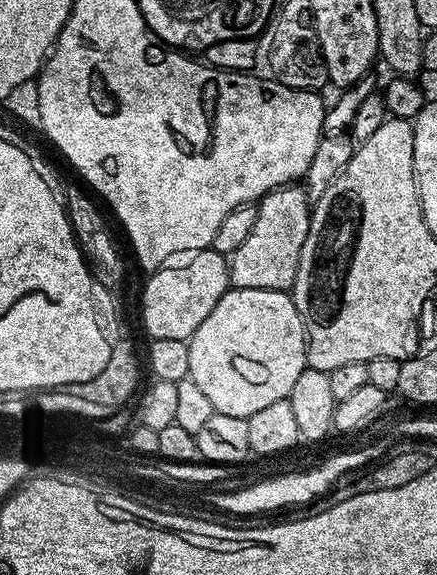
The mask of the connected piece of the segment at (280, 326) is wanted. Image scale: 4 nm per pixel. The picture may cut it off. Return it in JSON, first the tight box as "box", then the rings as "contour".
{"box":[187,287,306,420],"contour":[[[241,287],[229,289],[220,298],[218,305],[214,305],[210,317],[206,317],[206,321],[202,321],[202,325],[198,325],[198,329],[192,334],[191,339],[187,340],[187,345],[190,349],[190,369],[188,370],[190,378],[194,381],[194,385],[198,385],[198,389],[202,389],[202,393],[206,393],[206,398],[210,401],[213,412],[217,415],[225,415],[226,417],[238,417],[239,419],[247,420],[254,413],[259,413],[261,409],[266,409],[266,405],[274,405],[274,401],[287,399],[290,389],[294,389],[294,381],[298,381],[298,373],[302,373],[306,366],[304,318],[298,313],[292,296],[287,291],[242,289]]]}

